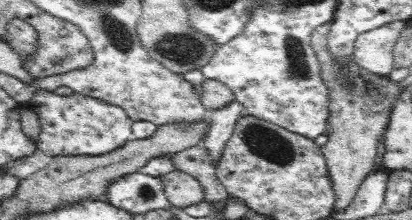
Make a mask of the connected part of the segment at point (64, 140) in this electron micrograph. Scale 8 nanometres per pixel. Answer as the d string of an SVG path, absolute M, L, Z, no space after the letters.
M41 90L27 106L38 114L41 123L36 147L50 157L110 153L131 139L133 121L124 108L77 92L60 96L55 91Z

